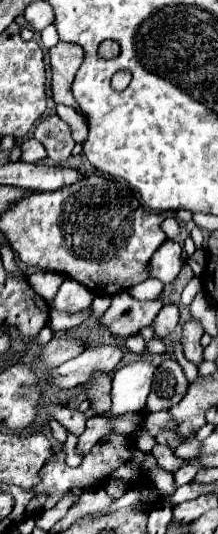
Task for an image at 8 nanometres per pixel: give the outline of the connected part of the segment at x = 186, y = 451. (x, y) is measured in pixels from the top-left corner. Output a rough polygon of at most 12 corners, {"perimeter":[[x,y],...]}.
{"perimeter":[[189,438],[173,451],[183,460],[200,454],[201,441]]}

